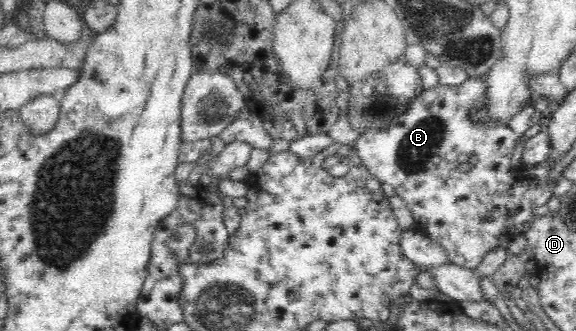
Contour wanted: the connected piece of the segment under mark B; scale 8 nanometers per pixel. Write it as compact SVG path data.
M480 77L468 78L458 86L442 86L437 84L435 87L426 89L426 91L423 90L409 102L406 112L395 116L390 120L390 124L364 129L365 131L361 133L355 147L357 155L364 162L370 175L374 176L382 184L389 183L394 187L395 194L403 200L408 210L412 212L415 228L420 229L422 232L426 232L434 241L443 245L450 256L452 264L458 264L470 269L474 269L488 251L492 251L494 247L498 246L498 237L501 237L502 235L512 237L515 234L524 234L525 231L530 228L531 222L535 219L533 216L533 209L537 206L544 205L550 199L552 187L554 187L554 184L556 183L528 182L526 178L522 177L519 170L513 169L510 166L517 138L520 138L532 125L540 123L540 113L533 105L530 105L530 109L527 109L526 113L514 117L512 121L508 121L506 125L502 124L500 128L494 128L494 131L492 128L486 128L486 131L484 132L483 129L474 127L474 119L478 119L476 109L480 107L480 102L483 101L483 85L479 84L479 79Z

